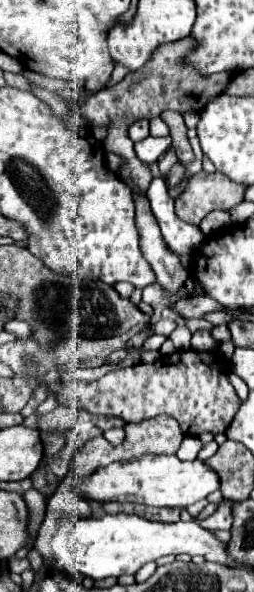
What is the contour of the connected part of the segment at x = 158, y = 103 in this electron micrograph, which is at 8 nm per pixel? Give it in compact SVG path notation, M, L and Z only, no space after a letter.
M188 37L168 43L168 45L160 45L160 49L156 49L156 53L152 55L152 61L148 61L148 65L144 65L144 69L128 73L118 85L112 85L96 95L88 95L86 99L80 101L78 107L74 107L74 111L80 117L90 119L92 125L108 127L108 137L104 139L104 149L124 157L120 177L124 183L134 183L134 187L140 191L148 189L152 175L150 175L148 167L134 153L134 143L128 137L128 125L132 125L132 121L142 119L142 117L144 119L158 117L166 109L178 111L182 115L188 111L200 113L204 109L204 105L208 105L208 101L212 101L214 97L222 95L226 85L236 77L236 73L216 73L212 77L196 77L196 73L192 73L192 69L184 69L184 65L180 65L180 57L184 57L184 53L188 53L188 49L192 49L192 41L188 41Z

